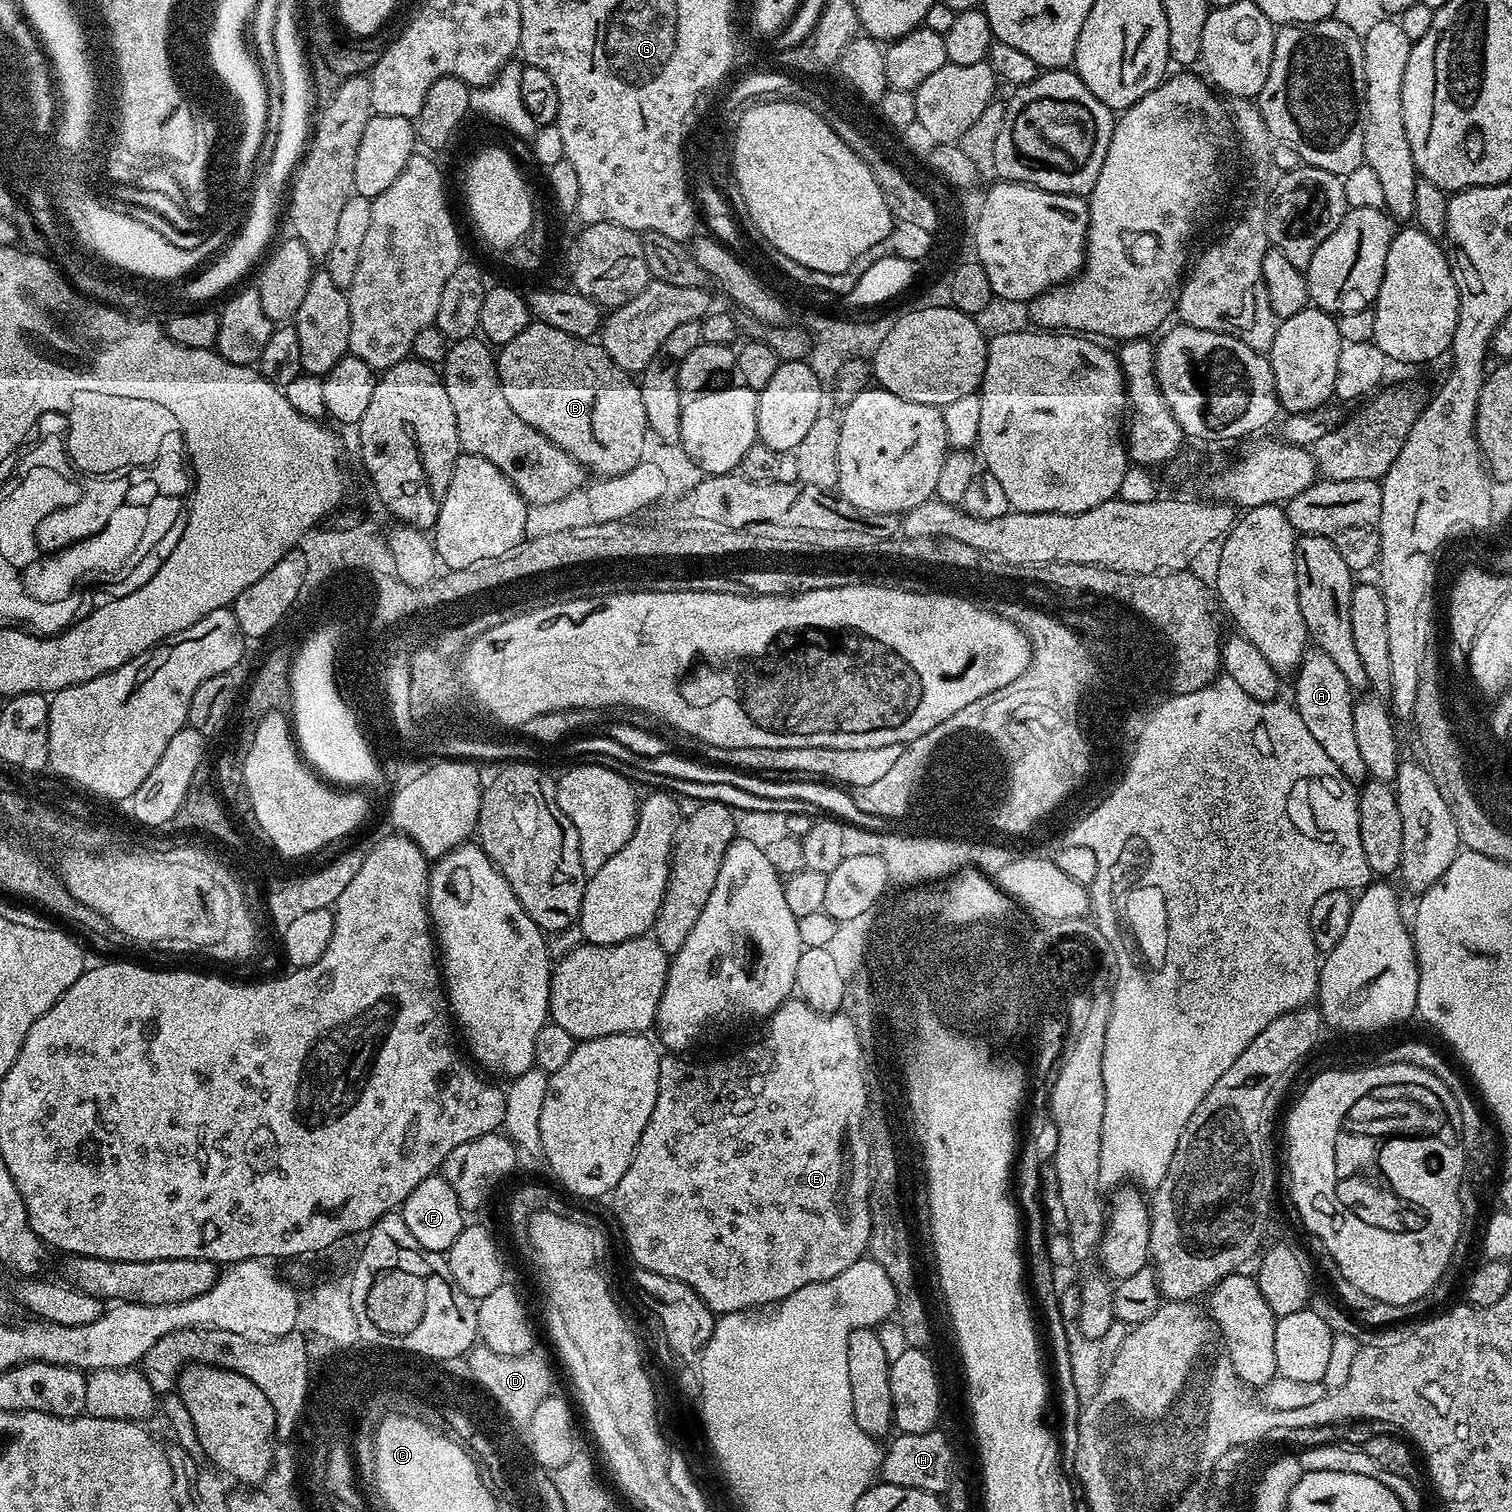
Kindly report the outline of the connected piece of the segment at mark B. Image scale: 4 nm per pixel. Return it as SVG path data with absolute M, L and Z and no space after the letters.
M531 321L517 337L501 345L496 354L496 373L514 414L593 471L595 477L620 477L641 463L644 436L649 431L639 383L631 373L618 367L598 342Z

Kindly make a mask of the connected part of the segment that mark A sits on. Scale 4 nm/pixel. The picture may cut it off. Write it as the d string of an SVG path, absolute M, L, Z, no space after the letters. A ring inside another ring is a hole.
M1308 650L1304 659L1295 669L1296 712L1306 722L1306 730L1314 734L1318 746L1326 750L1330 762L1334 762L1337 773L1349 782L1363 781L1368 776L1366 762L1362 762L1362 754L1358 750L1358 741L1354 735L1354 689L1347 684L1342 670L1338 670L1329 654L1319 650Z

